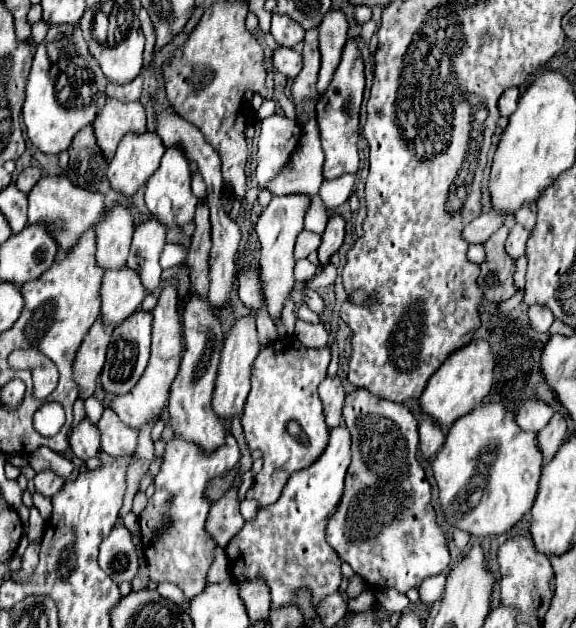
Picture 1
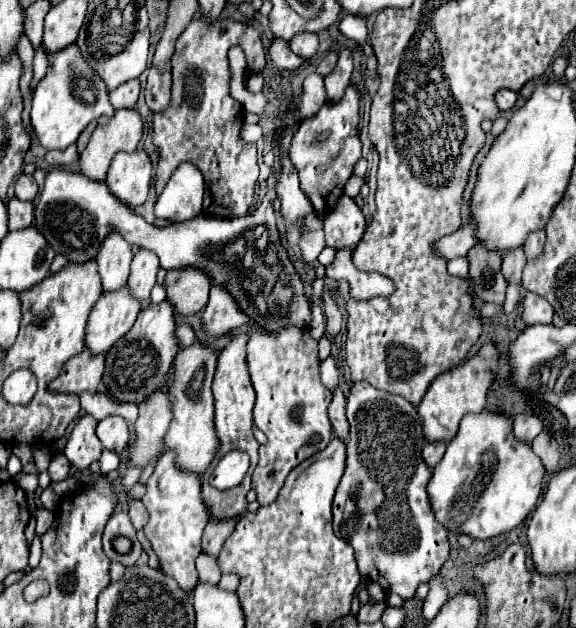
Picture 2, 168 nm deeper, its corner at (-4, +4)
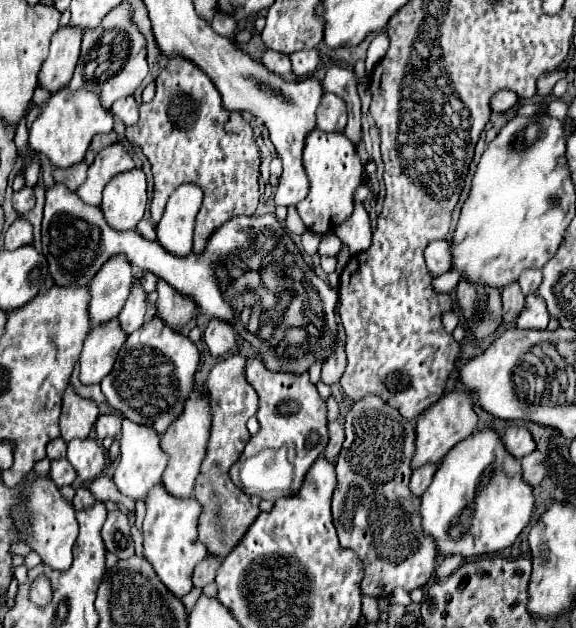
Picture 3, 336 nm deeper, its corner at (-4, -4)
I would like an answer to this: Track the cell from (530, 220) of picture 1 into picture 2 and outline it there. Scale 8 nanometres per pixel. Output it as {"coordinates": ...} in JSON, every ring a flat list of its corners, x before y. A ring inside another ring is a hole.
{"coordinates":[[544,230,530,232,530,236,528,236,526,242,524,242,524,250,526,250,528,260,536,258,536,256,542,252,542,246,544,246]]}

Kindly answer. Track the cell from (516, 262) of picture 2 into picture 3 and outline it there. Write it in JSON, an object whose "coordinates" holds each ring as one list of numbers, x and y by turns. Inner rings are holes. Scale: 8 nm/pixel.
{"coordinates":[[516,282,502,290,502,306,504,306,504,316,502,316,504,324,510,324,520,316,524,308,524,294,520,292,520,286]]}

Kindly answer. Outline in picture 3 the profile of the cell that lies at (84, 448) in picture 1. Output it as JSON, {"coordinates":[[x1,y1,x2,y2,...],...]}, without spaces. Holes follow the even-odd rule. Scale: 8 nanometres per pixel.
{"coordinates":[[86,438,86,440,72,440,68,442,68,456,70,464,74,466,78,474,78,484,92,482,102,474,106,468,108,452,96,438]]}

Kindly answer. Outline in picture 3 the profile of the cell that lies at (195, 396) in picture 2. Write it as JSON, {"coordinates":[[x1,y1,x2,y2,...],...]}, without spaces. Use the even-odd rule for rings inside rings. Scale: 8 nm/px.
{"coordinates":[[194,386,192,396,184,404,184,412,178,420,166,430,166,434,160,438,160,448,168,452,168,466,162,476,164,488,174,494,176,498,190,498,194,492,194,482,198,476,198,468,206,454,206,442,210,436,210,404,208,394,200,392,198,386]]}

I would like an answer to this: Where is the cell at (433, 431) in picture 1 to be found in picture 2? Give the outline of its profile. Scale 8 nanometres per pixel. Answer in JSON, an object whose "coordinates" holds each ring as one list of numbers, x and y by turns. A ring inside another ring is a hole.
{"coordinates":[[428,442,422,450,422,458,430,468,434,468,442,460,444,450,446,450,446,442]]}

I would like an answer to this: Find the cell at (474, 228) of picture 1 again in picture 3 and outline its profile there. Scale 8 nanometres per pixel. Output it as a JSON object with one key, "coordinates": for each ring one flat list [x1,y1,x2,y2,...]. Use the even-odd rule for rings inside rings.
{"coordinates":[[438,240,438,242,430,242,424,250,426,256,426,266,428,272,432,276,440,276,444,272,448,272,452,266,452,254,450,254,450,244,446,240]]}

